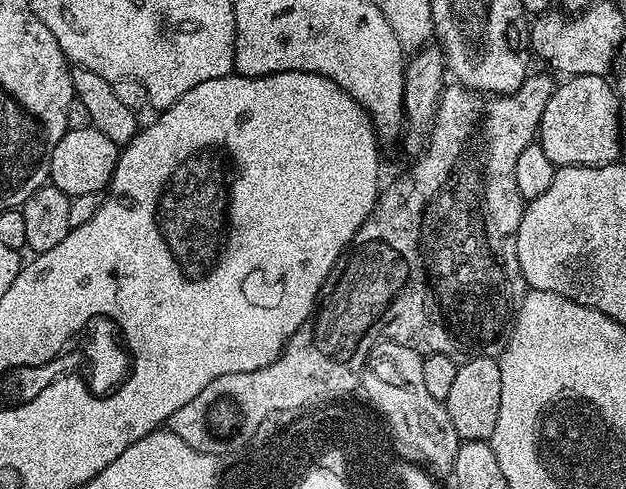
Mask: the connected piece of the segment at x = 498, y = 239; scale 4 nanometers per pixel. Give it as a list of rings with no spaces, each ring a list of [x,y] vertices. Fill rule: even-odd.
[[[529,74],[524,83],[517,91],[512,91],[508,95],[489,95],[483,91],[471,91],[468,87],[459,85],[445,86],[444,92],[440,95],[440,104],[438,113],[434,117],[432,132],[428,135],[428,142],[425,143],[423,151],[420,152],[416,163],[412,167],[409,175],[404,175],[401,179],[396,179],[392,184],[385,186],[380,192],[379,199],[376,200],[376,207],[372,210],[372,215],[358,229],[358,233],[353,237],[352,242],[348,244],[338,266],[332,270],[332,274],[318,300],[318,306],[312,312],[312,318],[307,326],[310,328],[310,345],[304,347],[308,355],[288,355],[283,352],[279,359],[273,361],[274,371],[270,371],[269,379],[256,379],[256,393],[238,393],[242,391],[240,383],[250,383],[254,379],[242,379],[242,373],[226,373],[222,377],[214,380],[214,387],[202,389],[194,401],[186,401],[178,413],[174,413],[168,420],[167,430],[173,431],[190,449],[198,449],[198,453],[206,453],[217,457],[225,457],[231,451],[240,451],[243,447],[247,448],[252,442],[252,438],[257,432],[256,423],[268,415],[268,411],[276,411],[276,407],[300,407],[300,403],[308,403],[308,399],[320,399],[328,401],[335,395],[348,395],[352,390],[359,388],[362,383],[364,367],[368,364],[368,354],[375,349],[377,343],[388,340],[397,343],[404,343],[410,349],[420,352],[421,355],[433,355],[434,353],[443,353],[446,357],[463,361],[473,359],[479,355],[499,356],[504,350],[508,339],[512,336],[512,324],[516,322],[516,311],[522,305],[526,284],[522,277],[522,269],[518,265],[518,249],[516,248],[516,234],[521,217],[524,216],[525,200],[521,199],[518,193],[518,181],[514,181],[514,169],[518,162],[518,156],[522,154],[522,149],[530,145],[537,138],[540,130],[540,118],[542,109],[546,109],[546,101],[556,92],[557,80],[552,80],[551,74],[536,75]]]

